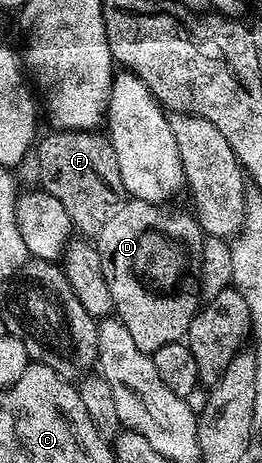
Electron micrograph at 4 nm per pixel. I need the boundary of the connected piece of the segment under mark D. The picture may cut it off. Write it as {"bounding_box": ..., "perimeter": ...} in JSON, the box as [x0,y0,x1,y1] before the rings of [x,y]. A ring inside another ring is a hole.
{"bounding_box":[96,198,206,355],"perimeter":[[[139,198],[123,201],[96,236],[100,264],[104,264],[104,280],[108,280],[108,288],[112,292],[114,314],[122,321],[124,328],[128,328],[136,348],[149,355],[164,348],[164,344],[183,341],[204,302],[202,253],[206,238],[193,213],[185,214],[168,205],[170,204],[159,204],[157,201],[145,202]]]}

